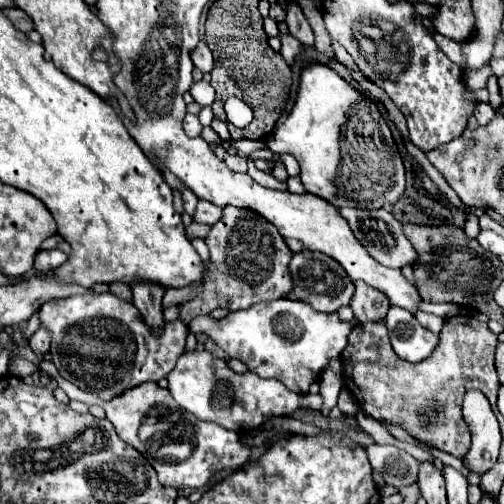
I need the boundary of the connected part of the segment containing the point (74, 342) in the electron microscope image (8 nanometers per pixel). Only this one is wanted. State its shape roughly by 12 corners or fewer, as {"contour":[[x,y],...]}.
{"contour":[[46,302],[62,378],[102,400],[164,378],[182,320],[156,336],[134,302]]}

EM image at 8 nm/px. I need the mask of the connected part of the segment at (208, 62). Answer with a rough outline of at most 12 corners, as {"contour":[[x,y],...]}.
{"contour":[[202,40],[190,58],[204,74],[212,70],[214,58],[208,44]]}

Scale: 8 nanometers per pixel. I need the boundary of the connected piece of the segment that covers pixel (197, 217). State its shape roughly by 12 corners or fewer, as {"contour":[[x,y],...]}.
{"contour":[[198,200],[194,222],[214,224],[222,216],[222,208]]}

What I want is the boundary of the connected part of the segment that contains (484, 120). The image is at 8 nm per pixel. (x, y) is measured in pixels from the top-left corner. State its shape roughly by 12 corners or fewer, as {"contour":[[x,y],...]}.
{"contour":[[478,104],[474,116],[480,126],[486,126],[496,112],[490,104]]}

